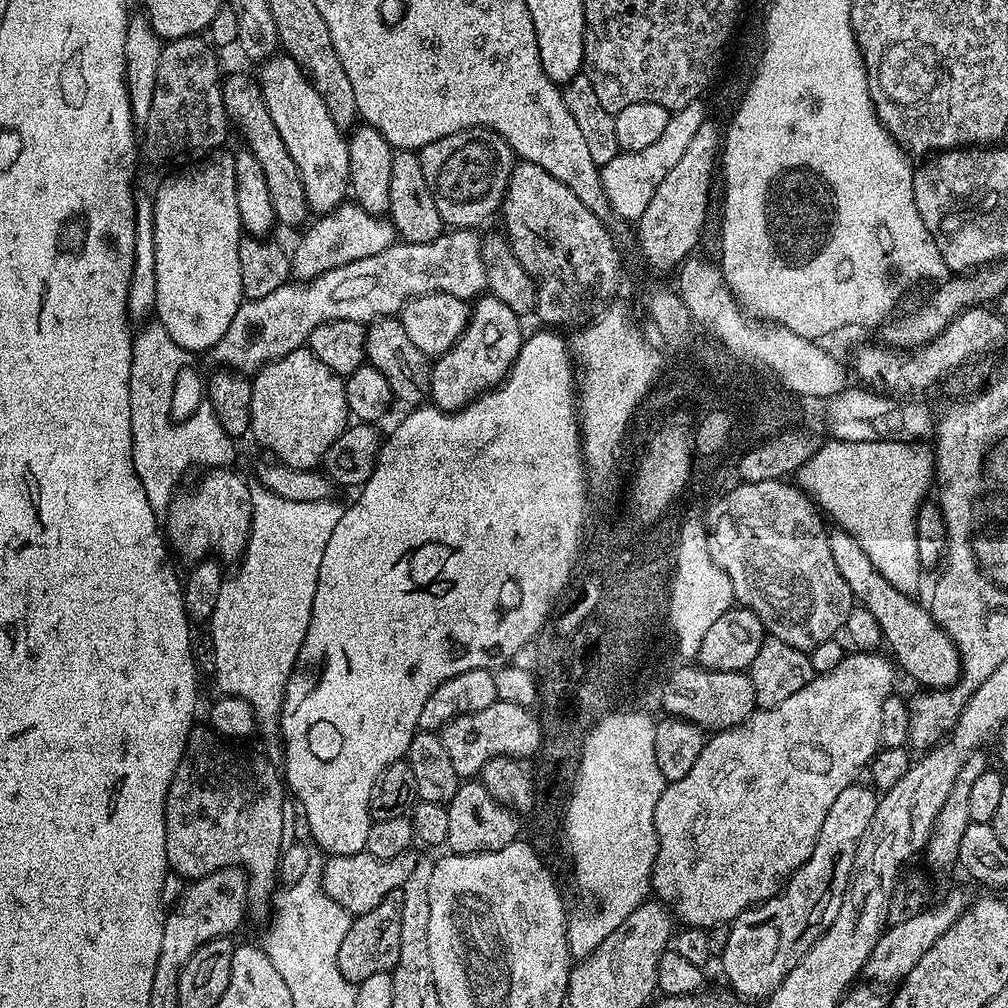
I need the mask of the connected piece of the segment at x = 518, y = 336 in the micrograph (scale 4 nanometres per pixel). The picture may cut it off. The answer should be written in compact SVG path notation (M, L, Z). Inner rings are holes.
M491 294L481 295L471 305L468 325L458 342L454 342L454 346L450 346L450 350L446 350L441 356L435 357L431 365L428 377L431 403L442 412L459 412L461 408L467 408L469 402L477 400L482 393L489 392L491 388L502 383L508 371L512 369L512 364L518 358L520 348L526 339L526 332L520 329L520 320L518 313L510 310L506 302L498 302L498 298Z

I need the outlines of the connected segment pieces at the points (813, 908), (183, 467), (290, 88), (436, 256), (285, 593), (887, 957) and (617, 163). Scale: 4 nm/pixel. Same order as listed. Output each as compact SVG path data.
M857 782L846 786L830 805L830 814L822 822L818 842L804 865L788 878L776 895L754 904L731 921L726 950L722 957L727 987L745 1001L763 1001L772 995L814 946L816 939L838 918L838 906L848 889L854 858L870 822L874 818L877 793Z
M148 322L132 337L130 362L130 430L132 431L132 461L136 477L150 498L157 514L169 511L180 479L191 468L211 470L231 465L236 456L233 437L222 430L222 422L208 403L202 403L185 420L173 420L170 402L174 382L189 367L190 354L158 322Z
M277 54L268 57L259 68L258 83L264 89L264 101L270 110L270 118L274 118L274 126L278 126L282 142L286 142L286 150L290 150L290 158L294 158L294 166L298 166L309 209L313 213L323 214L340 207L350 192L350 158L345 133L336 125L334 118L330 118L326 102L318 98L318 90L314 90L294 58Z
M448 230L425 245L394 242L382 254L358 258L307 282L283 284L266 298L245 300L238 314L234 314L234 322L230 322L230 330L210 349L210 356L225 369L255 374L265 364L305 347L312 331L326 322L349 320L367 325L381 317L395 317L407 300L428 292L445 292L454 294L454 298L475 301L487 289L488 279L480 253L481 241L474 233Z
M258 482L251 485L251 490L252 525L248 531L248 544L238 561L240 569L225 579L218 594L218 606L214 606L210 621L216 663L214 679L223 695L245 700L256 709L261 721L275 721L284 706L284 691L288 679L296 671L296 659L312 621L314 590L318 586L322 553L326 551L326 542L330 542L330 534L334 534L334 526L338 526L338 518L342 518L344 508L336 505L332 498L318 502L292 502L290 498L282 498L266 490Z
M952 892L937 908L928 906L924 911L914 914L914 918L906 918L906 922L889 923L878 938L874 950L870 950L870 958L864 963L863 975L880 986L885 986L884 984L899 985L900 981L910 974L910 970L914 970L914 966L918 966L922 954L926 954L926 950L930 950L930 946L934 946L934 942L938 942L938 938L942 938L942 934L946 934L946 930L950 926L954 926L954 922L969 903L970 896L967 896L966 893Z
M703 99L695 100L671 113L662 138L658 138L658 142L653 142L651 146L646 146L646 150L621 151L612 161L606 162L604 167L601 167L602 186L617 217L621 216L622 219L632 220L632 222L639 221L646 206L650 206L650 198L654 198L654 190L658 190L658 182L662 182L662 178L670 174L670 169L678 163L678 158L682 158L686 146L690 146L698 126L702 126L706 118L704 103Z

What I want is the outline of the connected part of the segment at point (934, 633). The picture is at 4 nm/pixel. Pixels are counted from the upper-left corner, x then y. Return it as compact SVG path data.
M836 530L831 533L830 554L834 554L838 572L850 586L853 601L877 619L883 643L892 647L891 655L903 675L905 672L910 679L917 680L919 687L924 690L950 688L959 682L960 652L951 638L936 625L931 611L925 605L923 608L915 604L911 595L890 586L890 582L886 582L886 578L874 570L874 564L870 558L866 558L866 550L862 550L860 543L848 532Z

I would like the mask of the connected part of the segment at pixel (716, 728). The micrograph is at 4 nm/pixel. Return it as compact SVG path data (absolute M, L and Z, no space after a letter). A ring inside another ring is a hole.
M699 666L673 667L662 686L663 711L715 734L749 720L757 711L752 677L747 671L727 672Z

